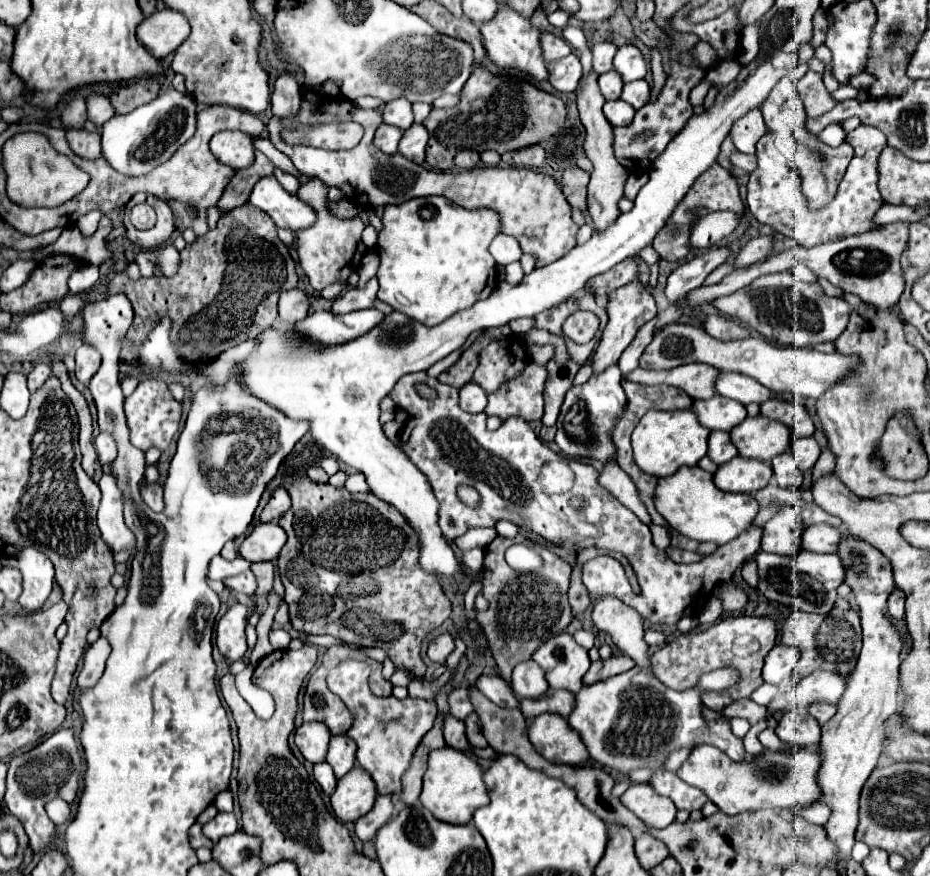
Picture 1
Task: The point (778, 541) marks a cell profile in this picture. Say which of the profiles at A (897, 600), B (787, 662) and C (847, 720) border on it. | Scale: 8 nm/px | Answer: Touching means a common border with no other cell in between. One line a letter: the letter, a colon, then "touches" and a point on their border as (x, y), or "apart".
A: apart
B: apart
C: apart

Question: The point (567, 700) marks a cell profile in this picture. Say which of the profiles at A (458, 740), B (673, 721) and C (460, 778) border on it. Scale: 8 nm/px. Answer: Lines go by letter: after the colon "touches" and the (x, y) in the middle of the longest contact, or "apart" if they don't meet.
A: apart
B: touches (573, 707)
C: apart

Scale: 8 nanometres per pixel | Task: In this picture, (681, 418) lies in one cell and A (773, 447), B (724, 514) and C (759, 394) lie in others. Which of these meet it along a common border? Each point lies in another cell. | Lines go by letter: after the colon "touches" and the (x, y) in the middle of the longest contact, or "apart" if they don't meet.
A: apart
B: touches (677, 469)
C: apart

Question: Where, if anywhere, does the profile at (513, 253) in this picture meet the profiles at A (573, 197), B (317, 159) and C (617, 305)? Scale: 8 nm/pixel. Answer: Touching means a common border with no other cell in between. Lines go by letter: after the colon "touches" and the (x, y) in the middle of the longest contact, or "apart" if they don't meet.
A: apart
B: touches (515, 238)
C: apart

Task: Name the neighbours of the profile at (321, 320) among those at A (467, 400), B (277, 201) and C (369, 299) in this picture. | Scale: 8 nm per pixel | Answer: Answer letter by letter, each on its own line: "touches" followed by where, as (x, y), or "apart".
A: apart
B: apart
C: touches (352, 311)

